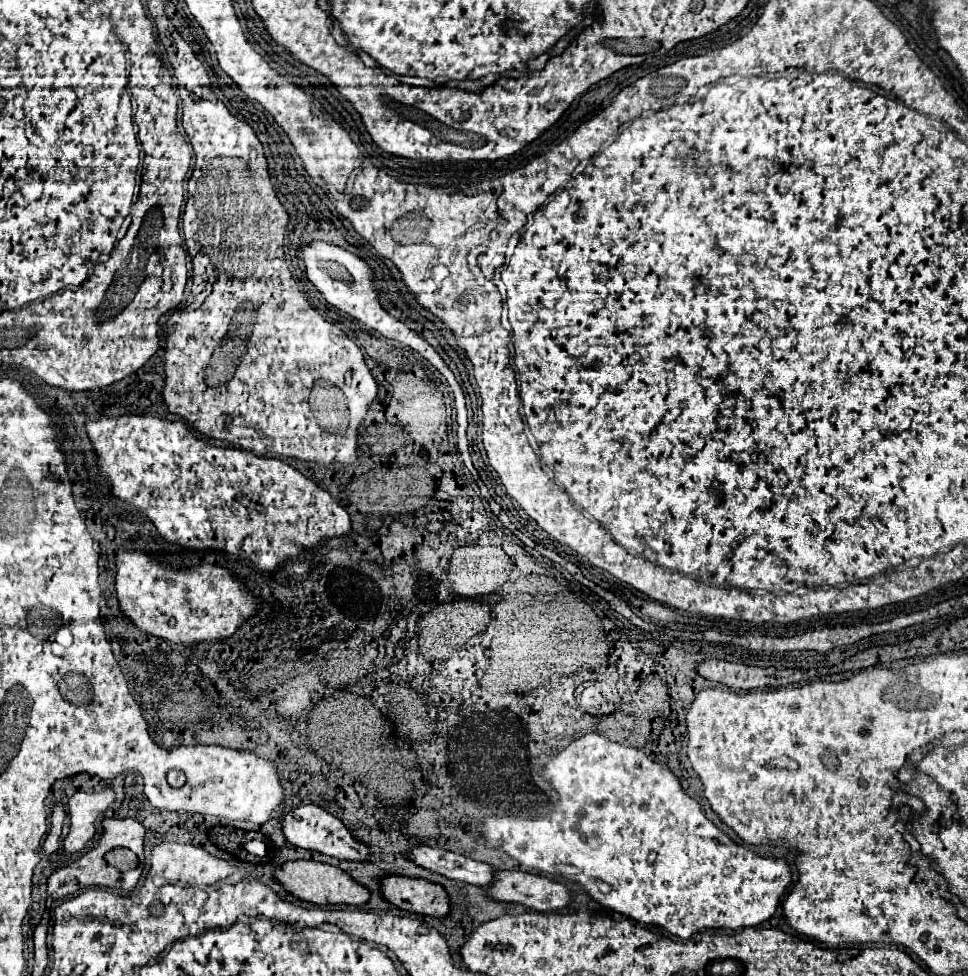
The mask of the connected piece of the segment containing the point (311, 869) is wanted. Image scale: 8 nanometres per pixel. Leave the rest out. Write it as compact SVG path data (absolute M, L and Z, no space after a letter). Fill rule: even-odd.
M296 860L296 862L286 862L282 868L276 870L274 874L276 880L284 884L284 888L298 896L300 900L314 902L314 904L352 904L352 906L362 906L370 900L370 890L362 884L358 884L348 872L332 866L332 864L322 864L314 860Z

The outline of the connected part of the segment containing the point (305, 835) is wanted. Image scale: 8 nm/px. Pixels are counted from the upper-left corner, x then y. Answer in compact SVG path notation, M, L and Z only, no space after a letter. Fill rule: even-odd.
M314 804L300 806L300 808L294 808L292 812L288 812L282 818L282 830L284 830L284 836L290 844L306 848L306 850L316 850L316 852L328 854L328 856L338 858L338 860L370 862L370 858L374 854L374 850L368 844L356 840L354 834L350 832L350 828L346 828L336 816L332 816L328 810L314 806Z

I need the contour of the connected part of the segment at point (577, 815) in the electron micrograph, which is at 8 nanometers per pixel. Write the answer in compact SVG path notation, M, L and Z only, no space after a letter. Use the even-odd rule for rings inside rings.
M590 732L574 740L544 768L544 776L560 792L560 802L548 816L536 820L486 818L482 826L486 840L498 842L520 864L540 872L560 872L566 880L580 882L604 908L642 924L662 926L684 940L704 928L758 926L776 912L792 882L788 862L784 858L762 858L752 848L736 844L704 816L700 804L682 790L678 778L644 752Z

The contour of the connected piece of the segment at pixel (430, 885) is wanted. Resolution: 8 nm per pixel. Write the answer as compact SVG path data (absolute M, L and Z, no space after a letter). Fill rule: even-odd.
M388 876L382 882L382 892L388 902L404 912L422 916L446 918L450 914L450 896L444 886L428 880L414 880L402 876Z

